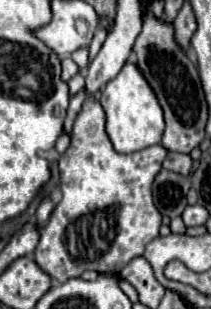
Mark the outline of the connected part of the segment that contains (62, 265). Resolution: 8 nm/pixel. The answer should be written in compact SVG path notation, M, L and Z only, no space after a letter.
M88 98L74 122L64 160L60 156L62 200L44 224L34 252L36 264L56 284L78 278L86 270L120 272L126 262L144 254L144 246L158 236L162 224L162 216L152 202L152 182L162 168L166 148L156 144L134 154L118 154L104 132L104 122L100 102Z

